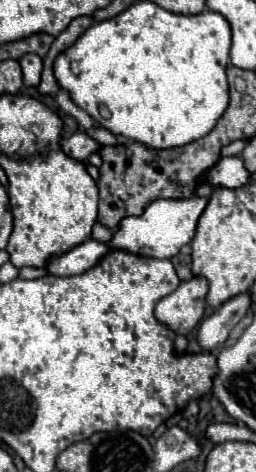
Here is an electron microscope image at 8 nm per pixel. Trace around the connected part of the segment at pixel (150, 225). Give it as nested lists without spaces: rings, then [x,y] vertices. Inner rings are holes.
[[[189,198],[189,200],[155,200],[151,202],[141,216],[129,216],[121,220],[119,230],[107,242],[111,248],[131,250],[131,254],[143,254],[151,258],[173,258],[179,250],[189,244],[195,236],[197,222],[207,208],[207,198]]]

